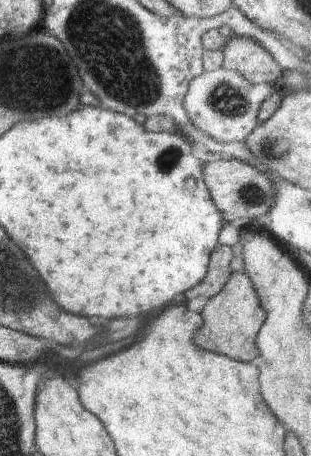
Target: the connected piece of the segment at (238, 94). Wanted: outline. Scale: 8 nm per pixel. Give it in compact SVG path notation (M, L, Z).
M223 66L213 71L204 71L197 76L190 84L183 100L189 119L192 124L202 132L208 134L219 143L242 142L259 124L257 116L262 102L273 93L275 86L260 83L255 85L246 80L237 70L228 70Z

